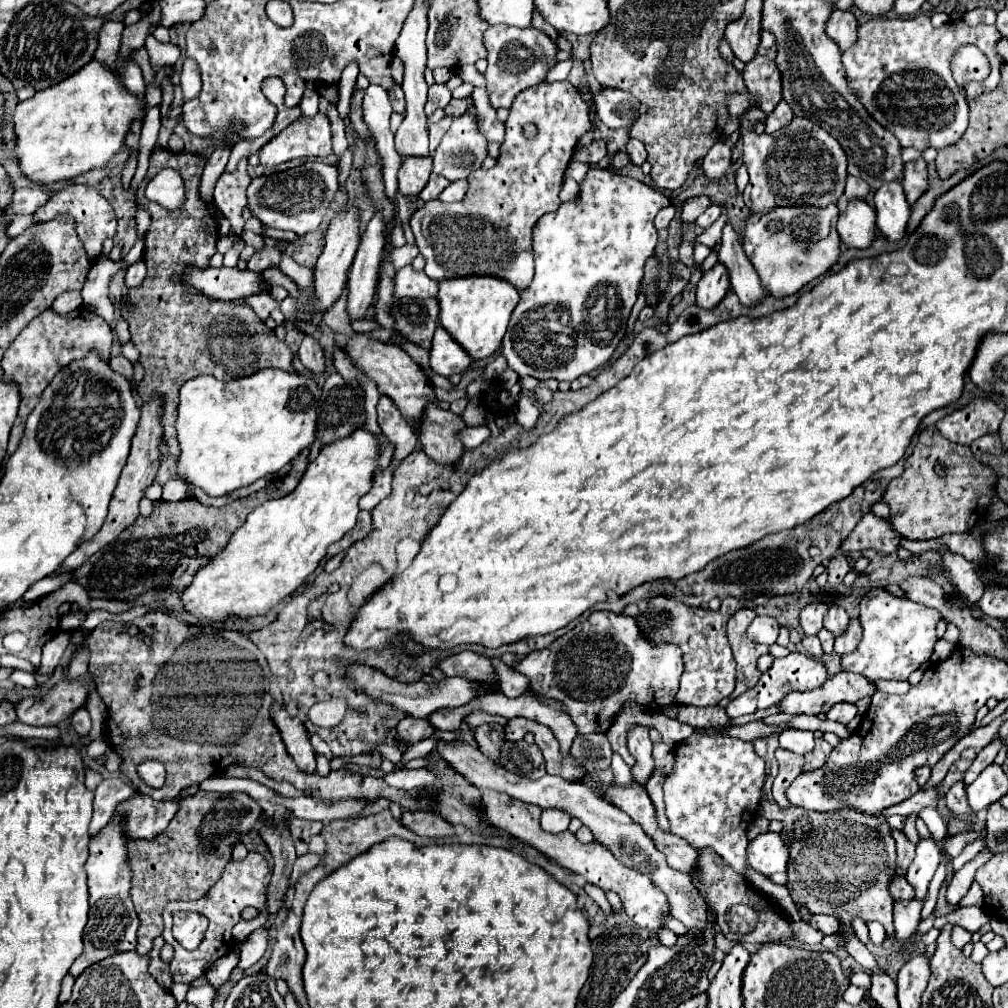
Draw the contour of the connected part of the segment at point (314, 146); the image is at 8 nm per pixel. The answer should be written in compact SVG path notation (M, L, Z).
M321 113L315 117L301 115L259 151L261 165L265 167L275 167L297 157L327 155L331 155L331 133L329 119Z

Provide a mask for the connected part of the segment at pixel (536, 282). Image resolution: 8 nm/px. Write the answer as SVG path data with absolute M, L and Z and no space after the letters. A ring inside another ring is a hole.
M589 169L587 177L583 179L581 183L581 193L575 201L569 201L569 203L563 203L557 211L553 213L547 213L545 217L541 217L541 221L535 223L533 227L533 251L535 251L535 277L531 281L531 285L527 289L521 291L521 299L511 315L511 321L509 321L509 329L503 337L503 355L507 357L507 363L509 367L519 375L519 377L525 377L525 375L531 375L531 377L537 377L541 381L547 381L547 379L557 379L557 381L573 381L577 379L579 375L585 375L585 373L591 373L593 369L601 367L603 363L607 363L613 355L613 351L617 349L617 345L621 343L623 335L625 335L625 329L627 329L627 317L631 313L631 307L633 303L637 301L637 291L639 291L639 283L643 279L643 265L645 261L653 255L653 249L655 249L655 243L657 243L657 229L653 225L653 219L655 215L659 213L659 209L667 207L669 205L669 197L659 193L655 187L649 187L633 177L627 177L627 175L619 175L615 171L609 171L609 169Z

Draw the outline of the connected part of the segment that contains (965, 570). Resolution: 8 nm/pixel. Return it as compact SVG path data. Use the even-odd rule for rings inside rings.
M941 547L937 553L943 559L945 571L951 573L951 579L957 585L957 591L967 599L967 603L975 605L985 591L985 581L979 577L977 565L967 561L963 555L949 551L947 547Z

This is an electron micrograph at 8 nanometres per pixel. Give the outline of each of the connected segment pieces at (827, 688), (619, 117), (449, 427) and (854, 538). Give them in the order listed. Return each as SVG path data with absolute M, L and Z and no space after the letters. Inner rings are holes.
M839 671L829 677L819 689L805 693L789 693L785 701L779 703L779 709L785 713L805 713L805 715L823 715L831 709L831 705L847 701L857 703L863 697L873 697L877 687L871 679L861 673Z
M601 89L599 95L595 95L597 115L611 129L629 129L639 119L639 105L637 97L619 89Z
M429 403L429 409L425 411L425 419L421 425L419 441L425 453L435 463L453 465L465 453L465 447L459 441L459 433L463 429L465 429L465 421L459 415Z
M873 513L861 519L861 525L843 541L840 549L843 553L857 553L865 549L875 549L885 555L896 551L901 536L892 528L891 523L875 517Z

